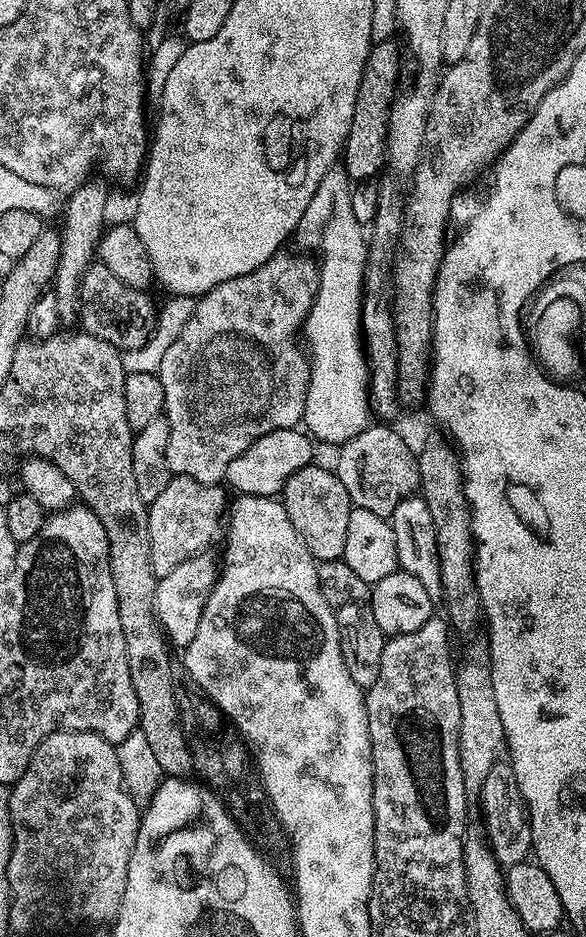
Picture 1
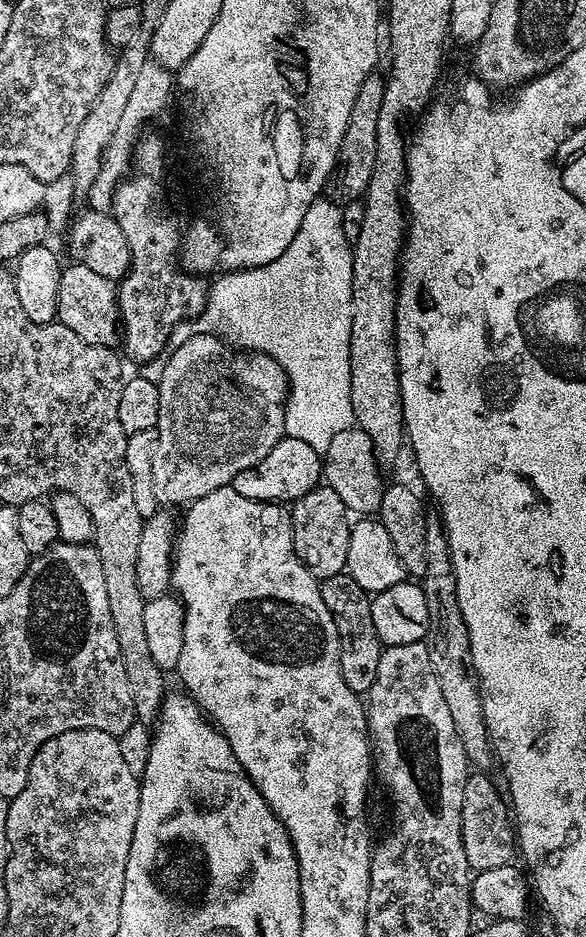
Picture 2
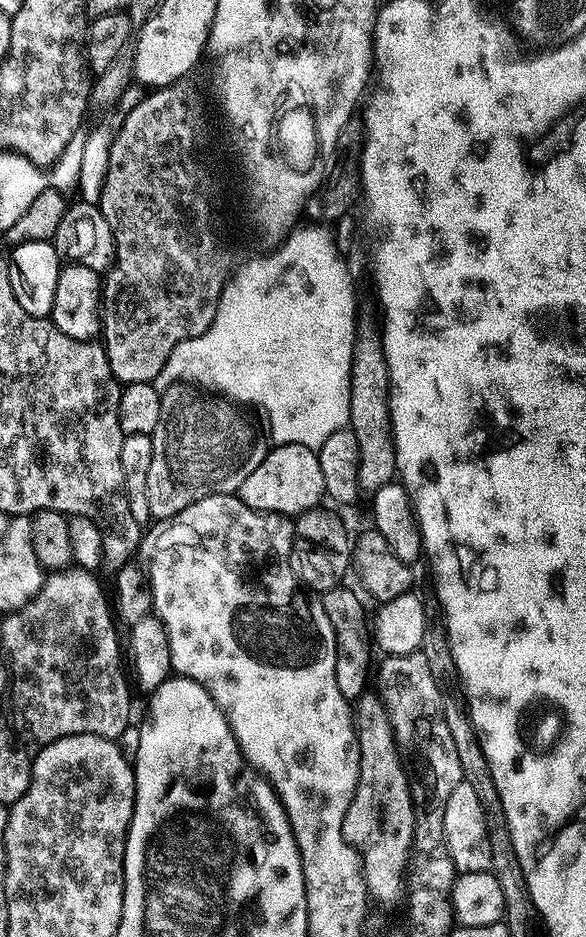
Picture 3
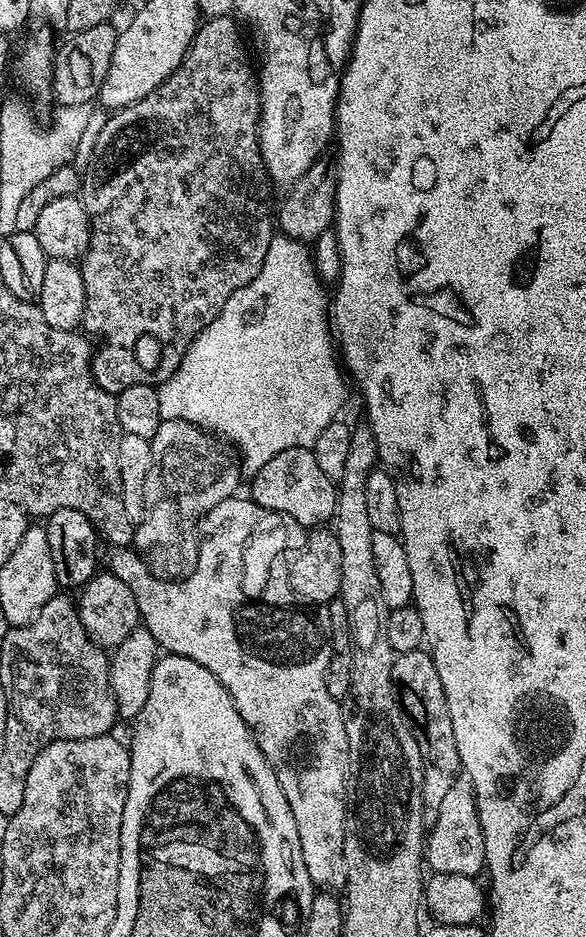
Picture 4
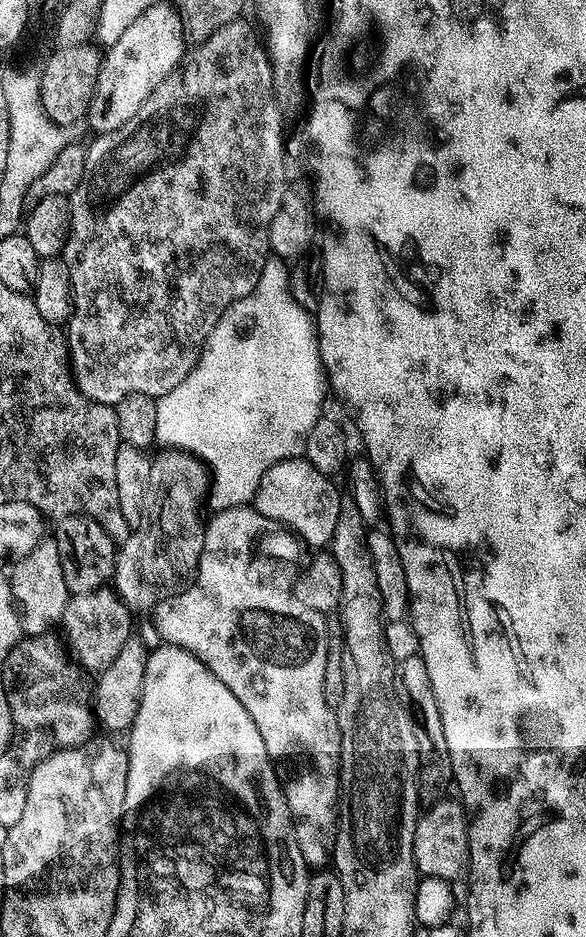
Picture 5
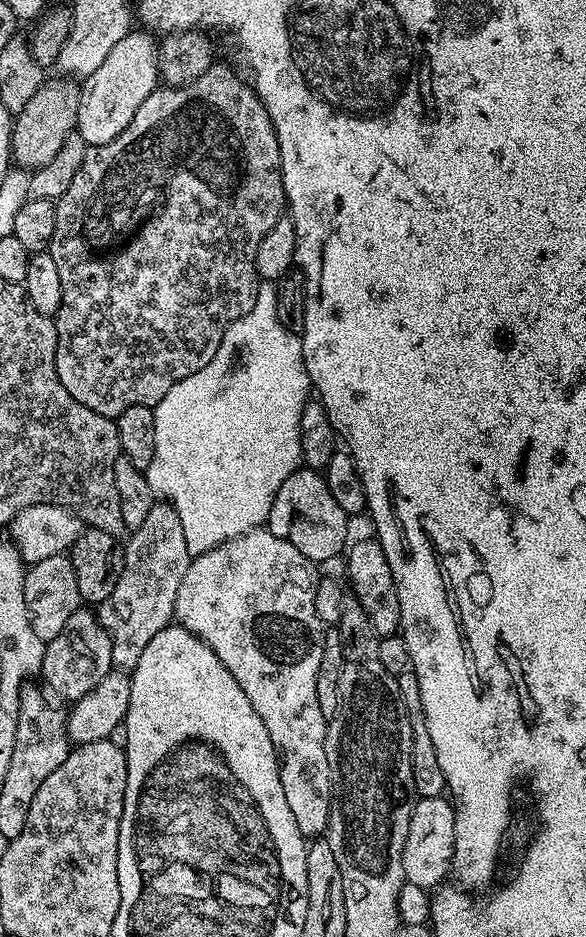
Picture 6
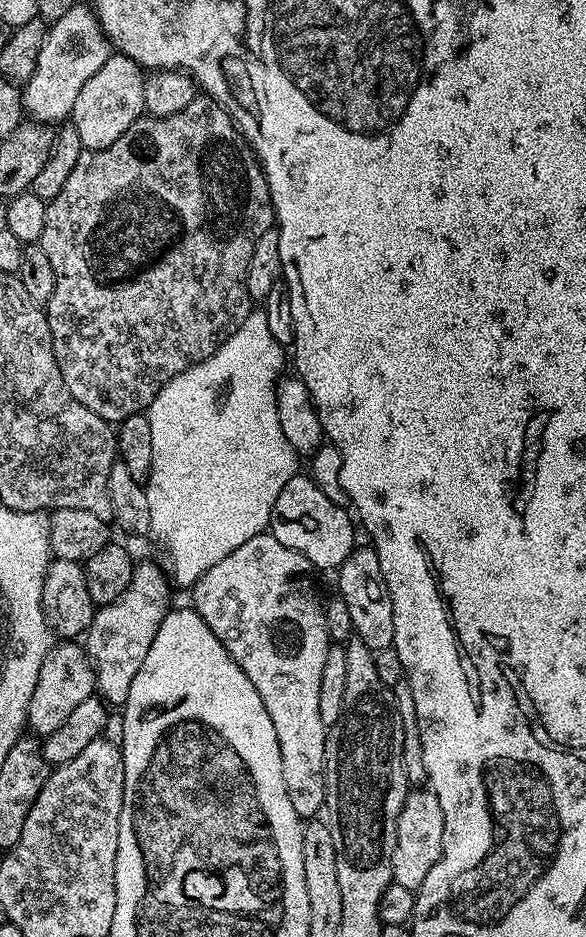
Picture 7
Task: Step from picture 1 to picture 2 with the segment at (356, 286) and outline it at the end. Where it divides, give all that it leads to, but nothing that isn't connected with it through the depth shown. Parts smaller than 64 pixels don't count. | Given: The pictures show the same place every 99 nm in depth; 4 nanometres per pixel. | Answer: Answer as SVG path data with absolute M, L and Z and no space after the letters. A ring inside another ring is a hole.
M317 198L306 210L306 218L302 218L302 226L298 226L298 234L294 234L294 242L286 246L286 251L274 262L257 268L243 268L241 272L226 272L215 277L216 281L210 284L210 312L216 320L224 319L230 335L236 339L237 349L251 350L256 354L273 356L279 364L280 369L286 373L288 378L288 399L284 409L284 431L289 436L306 442L306 446L314 446L318 453L328 449L334 434L342 434L342 430L353 427L352 403L350 402L350 306L352 305L352 244L348 242L346 234L343 233L343 218L341 216L341 205L331 204L325 198Z

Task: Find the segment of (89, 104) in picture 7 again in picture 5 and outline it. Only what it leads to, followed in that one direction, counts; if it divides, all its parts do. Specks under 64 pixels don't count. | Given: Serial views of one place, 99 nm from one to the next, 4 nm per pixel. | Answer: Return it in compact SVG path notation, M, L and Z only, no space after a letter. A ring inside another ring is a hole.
M158 2L154 6L150 6L150 10L138 14L138 18L134 18L132 25L122 33L122 38L118 38L118 42L114 42L103 53L98 78L94 82L94 94L90 98L86 117L86 124L93 128L93 133L113 132L126 126L126 122L130 122L130 118L134 118L134 114L138 114L138 106L142 106L142 102L146 102L146 98L150 98L153 90L172 71L180 67L186 56L184 46L186 47L184 21L181 13L176 13L170 5Z

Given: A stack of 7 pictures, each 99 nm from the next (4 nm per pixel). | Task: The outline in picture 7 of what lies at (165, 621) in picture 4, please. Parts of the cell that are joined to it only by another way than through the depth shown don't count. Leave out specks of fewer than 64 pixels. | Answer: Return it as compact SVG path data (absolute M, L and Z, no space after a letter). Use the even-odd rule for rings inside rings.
M261 534L242 542L234 554L226 554L218 566L210 566L202 578L190 589L191 607L214 630L218 642L226 646L230 658L238 662L242 674L254 682L270 722L274 722L274 734L278 734L278 746L282 754L282 778L286 778L286 790L290 794L290 803L301 818L312 818L316 811L324 808L324 745L326 727L318 710L319 687L322 672L330 645L328 627L324 617L322 600L308 589L308 580L304 576L313 575L312 563L298 550L282 546L278 538L271 534Z

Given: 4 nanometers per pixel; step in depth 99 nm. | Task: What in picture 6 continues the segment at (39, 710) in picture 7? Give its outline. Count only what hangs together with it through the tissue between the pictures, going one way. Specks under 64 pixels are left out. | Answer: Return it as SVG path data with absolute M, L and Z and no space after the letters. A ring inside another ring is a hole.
M81 610L70 614L58 638L43 645L39 675L48 683L49 693L57 692L67 702L75 702L90 694L90 690L94 690L113 668L110 634L100 625L95 611Z

